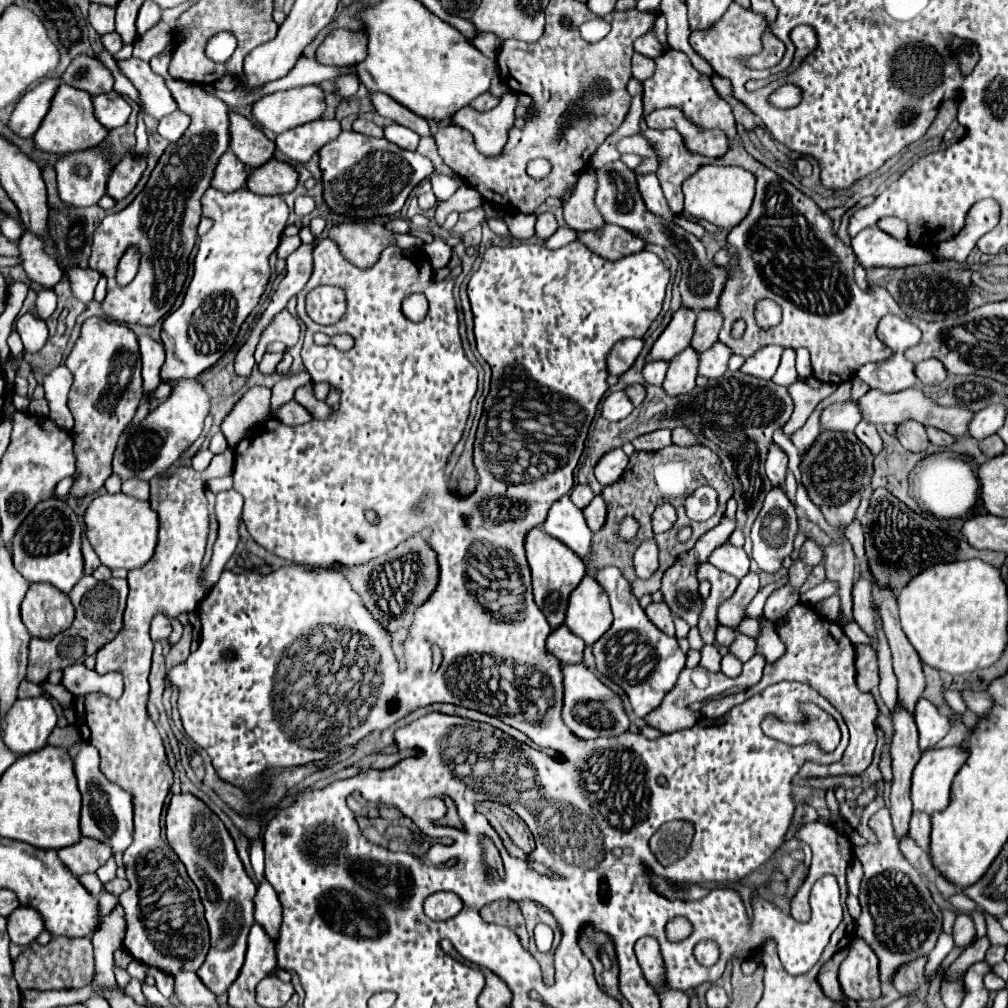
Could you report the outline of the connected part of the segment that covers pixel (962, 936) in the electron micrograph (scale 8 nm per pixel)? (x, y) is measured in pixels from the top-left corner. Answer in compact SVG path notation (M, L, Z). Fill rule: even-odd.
M958 914L952 936L954 936L956 948L966 948L968 942L972 942L976 938L976 928L974 928L974 922L968 914Z

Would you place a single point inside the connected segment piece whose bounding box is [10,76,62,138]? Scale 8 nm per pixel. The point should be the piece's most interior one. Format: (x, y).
(33, 106)

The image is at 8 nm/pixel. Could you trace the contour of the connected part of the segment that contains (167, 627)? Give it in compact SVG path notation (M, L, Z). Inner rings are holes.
M162 614L154 616L152 626L150 626L150 636L152 636L152 640L154 640L154 642L156 642L156 640L166 640L166 638L170 636L170 632L172 632L170 620L168 620L166 616L162 616Z

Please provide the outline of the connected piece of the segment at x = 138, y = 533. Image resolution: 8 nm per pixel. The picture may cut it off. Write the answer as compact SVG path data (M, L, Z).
M100 494L92 500L84 514L86 536L94 546L100 562L114 568L138 568L144 566L156 548L158 542L158 514L150 508L146 500L134 500L126 494Z

